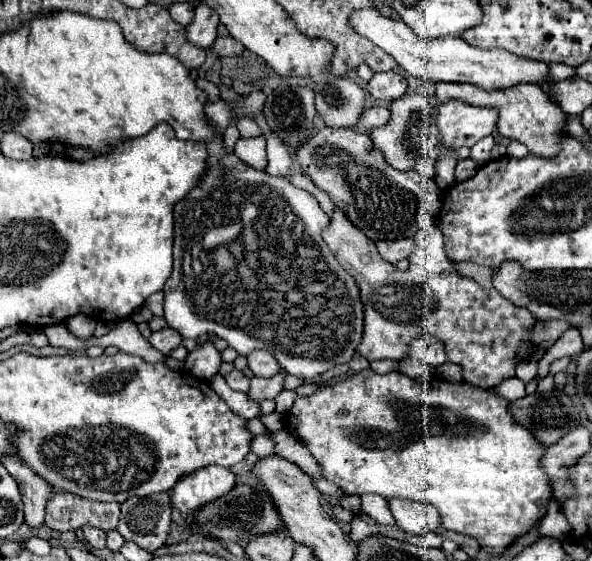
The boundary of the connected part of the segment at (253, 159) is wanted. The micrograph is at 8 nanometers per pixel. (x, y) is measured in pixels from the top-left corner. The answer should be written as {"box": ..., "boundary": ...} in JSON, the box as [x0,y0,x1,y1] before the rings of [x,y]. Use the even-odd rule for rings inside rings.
{"box":[235,137,267,169],"boundary":[[[239,137],[235,143],[235,155],[245,161],[253,169],[265,169],[267,167],[267,155],[265,155],[265,137]]]}

